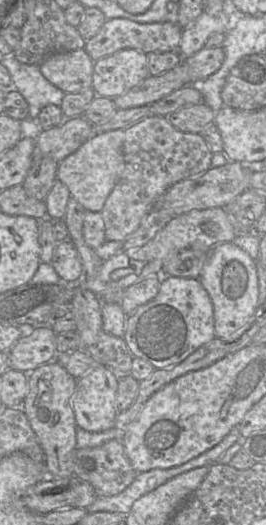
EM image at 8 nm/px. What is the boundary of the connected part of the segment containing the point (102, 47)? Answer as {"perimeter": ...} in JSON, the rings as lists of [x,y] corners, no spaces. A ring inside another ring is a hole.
{"perimeter":[[[127,18],[107,19],[95,36],[86,41],[84,50],[93,61],[122,49],[136,49],[144,53],[179,51],[183,28],[169,21],[139,23]]]}

